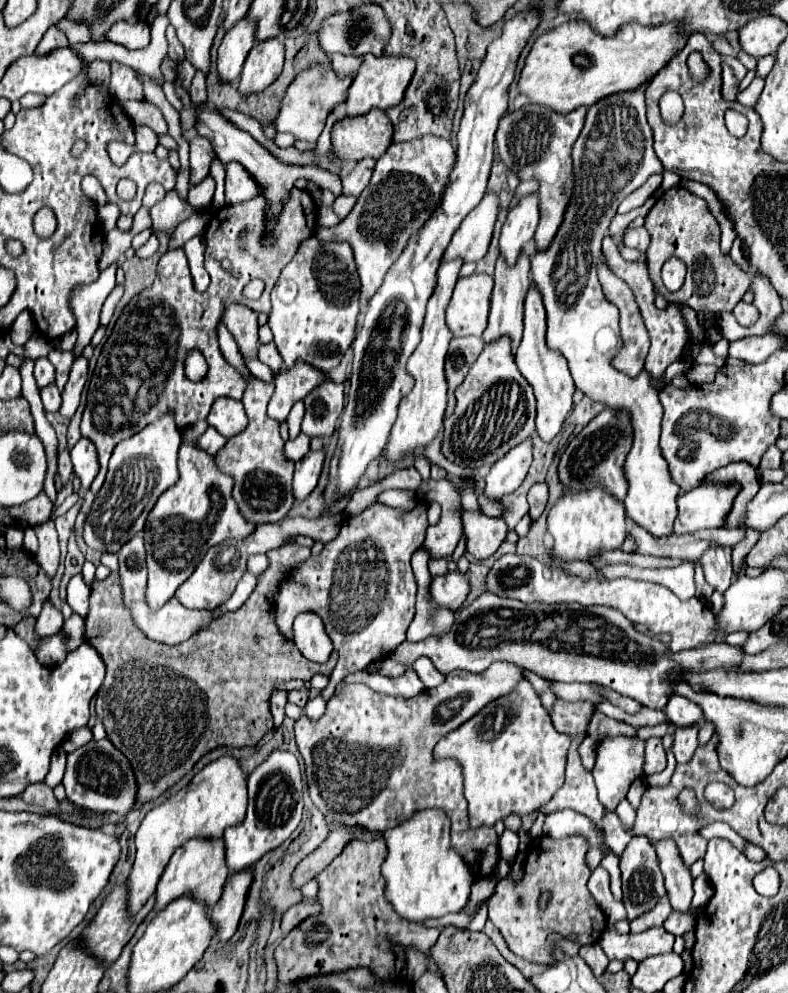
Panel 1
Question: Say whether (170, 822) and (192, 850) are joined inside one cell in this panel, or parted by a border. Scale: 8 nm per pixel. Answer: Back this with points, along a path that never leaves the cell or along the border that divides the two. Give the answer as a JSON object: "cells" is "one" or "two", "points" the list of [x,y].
{"cells":"two","points":[[155,895],[155,889],[170,858],[180,846],[183,846],[188,840],[195,837],[209,839],[223,837]]}

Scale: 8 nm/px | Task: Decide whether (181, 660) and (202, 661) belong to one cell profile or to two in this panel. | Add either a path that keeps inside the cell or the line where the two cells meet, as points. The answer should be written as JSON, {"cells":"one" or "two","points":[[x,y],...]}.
{"cells":"one","points":[[191,666]]}

